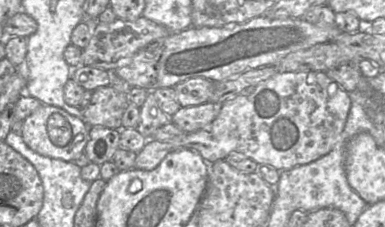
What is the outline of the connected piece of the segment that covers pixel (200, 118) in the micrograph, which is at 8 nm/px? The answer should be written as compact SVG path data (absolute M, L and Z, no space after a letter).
M206 102L197 106L182 107L170 117L185 133L195 132L210 125L218 116L221 104Z

